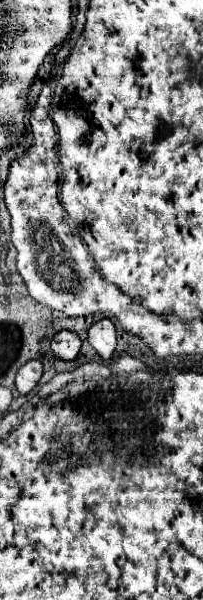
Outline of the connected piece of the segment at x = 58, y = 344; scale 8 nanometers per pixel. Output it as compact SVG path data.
M60 331L52 339L54 355L58 359L64 359L64 361L74 359L78 355L78 351L80 351L80 345L82 345L80 337L76 333L72 333L72 331Z

